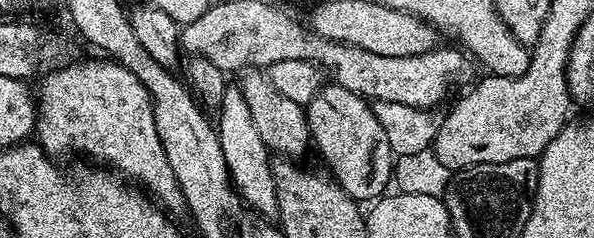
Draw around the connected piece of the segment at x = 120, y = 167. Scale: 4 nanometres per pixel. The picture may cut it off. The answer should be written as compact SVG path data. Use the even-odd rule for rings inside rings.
M75 60L63 70L53 70L37 83L34 120L37 145L50 156L87 154L90 157L87 159L117 172L123 179L135 178L139 182L135 183L149 191L167 211L181 211L182 194L178 191L176 176L172 176L168 156L164 156L160 132L156 132L150 93L131 70L119 66L117 61L104 61Z

